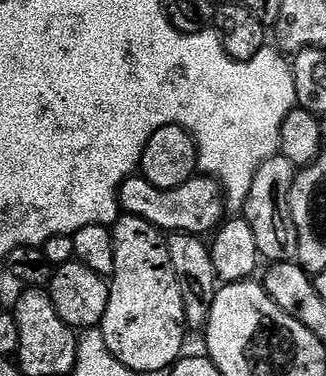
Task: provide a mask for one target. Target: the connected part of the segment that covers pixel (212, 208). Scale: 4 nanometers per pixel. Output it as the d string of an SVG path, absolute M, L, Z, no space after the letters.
M204 173L194 175L175 189L159 189L143 177L130 177L121 187L119 201L124 214L143 217L143 221L155 225L162 233L205 237L216 231L227 215L220 182Z

